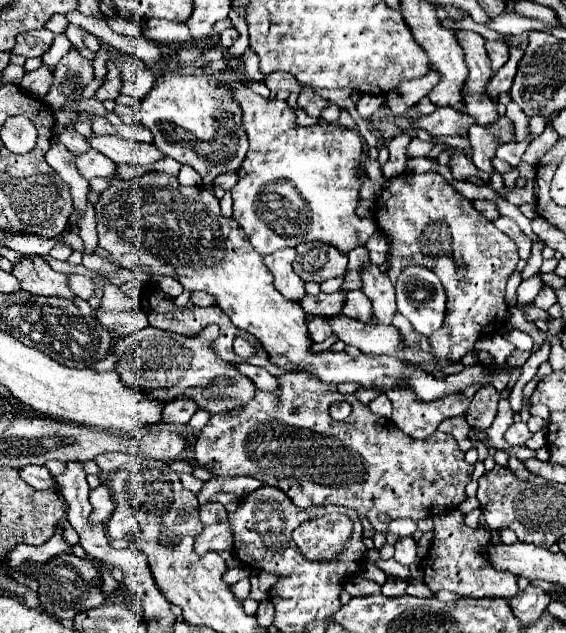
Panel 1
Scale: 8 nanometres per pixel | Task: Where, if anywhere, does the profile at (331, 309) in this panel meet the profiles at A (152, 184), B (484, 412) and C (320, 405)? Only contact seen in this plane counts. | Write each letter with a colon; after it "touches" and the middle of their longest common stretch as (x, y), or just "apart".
A: touches (302, 308)
B: apart
C: apart

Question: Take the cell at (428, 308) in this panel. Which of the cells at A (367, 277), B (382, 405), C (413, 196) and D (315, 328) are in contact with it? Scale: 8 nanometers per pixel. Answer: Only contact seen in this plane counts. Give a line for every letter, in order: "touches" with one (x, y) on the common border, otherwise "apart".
A: touches (395, 297)
B: apart
C: touches (439, 281)
D: apart

